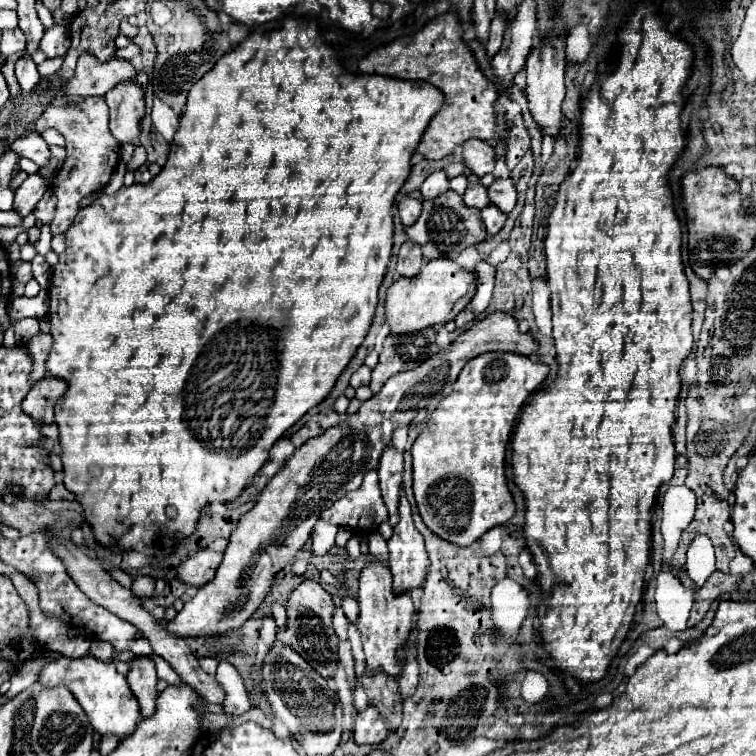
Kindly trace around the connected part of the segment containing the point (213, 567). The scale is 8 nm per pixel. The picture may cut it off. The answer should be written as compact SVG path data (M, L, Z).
M201 549L197 551L193 557L187 557L179 569L177 569L177 577L179 581L183 581L185 585L191 587L203 587L205 583L209 583L221 563L223 555L215 553L211 549Z

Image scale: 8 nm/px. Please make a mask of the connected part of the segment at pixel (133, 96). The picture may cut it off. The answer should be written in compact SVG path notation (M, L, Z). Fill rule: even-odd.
M119 83L105 95L105 101L111 111L109 131L121 143L135 143L141 133L141 119L145 115L145 99L139 85Z

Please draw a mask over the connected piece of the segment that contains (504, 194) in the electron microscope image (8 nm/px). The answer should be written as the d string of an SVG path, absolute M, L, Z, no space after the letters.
M497 179L489 185L489 199L493 205L497 205L501 211L509 213L515 203L517 203L517 189L515 189L515 183L513 179Z

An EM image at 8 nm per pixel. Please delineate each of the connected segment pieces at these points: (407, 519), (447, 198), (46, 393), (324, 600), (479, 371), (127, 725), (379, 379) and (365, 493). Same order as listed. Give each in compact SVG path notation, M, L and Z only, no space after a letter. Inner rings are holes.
M401 487L401 503L399 503L399 523L393 529L393 537L387 541L389 545L389 567L393 575L395 593L411 591L413 587L423 585L429 557L425 551L423 535L415 529L411 517L411 505L405 497L405 489Z
M453 189L445 191L443 195L439 195L435 199L425 199L423 213L417 219L417 223L407 227L407 235L413 243L421 245L425 261L433 261L439 257L455 259L465 247L477 245L477 243L487 239L487 231L485 231L485 225L481 221L479 209L467 207L463 203L463 197L459 193L455 193Z
M43 377L41 381L31 385L31 391L21 401L21 409L33 419L39 419L39 423L51 423L55 403L61 399L67 387L69 385L65 383L65 379Z
M303 579L287 599L287 625L277 629L277 639L297 649L307 659L307 663L311 663L311 667L323 677L331 677L337 663L339 639L331 625L333 607L335 605L331 601L331 595L321 587L319 581Z
M483 353L471 359L451 393L441 399L439 407L433 411L425 429L413 443L413 491L417 499L419 513L427 527L443 539L451 539L459 545L471 545L485 531L495 525L505 525L515 515L513 493L507 485L505 475L505 453L511 431L517 421L517 411L523 407L527 397L547 379L549 367L535 363L519 353Z
M85 655L81 659L61 657L57 663L49 663L47 667L43 667L43 671L39 673L39 681L45 687L55 687L57 683L65 683L75 695L75 699L81 703L81 707L85 709L91 727L101 737L113 735L119 741L123 741L137 729L137 723L141 719L139 703L133 691L129 689L125 675L119 675L113 663L101 663L91 655Z
M423 329L419 333L411 335L389 335L383 341L383 351L379 353L379 363L373 369L371 377L371 389L373 393L379 393L385 381L407 369L415 369L423 359L429 359L429 355L435 355L439 351L439 345L435 341L433 329Z
M369 471L357 491L351 491L351 495L345 495L327 511L321 511L319 519L337 527L351 527L353 531L375 531L379 523L387 519L387 507L381 497L377 471Z

